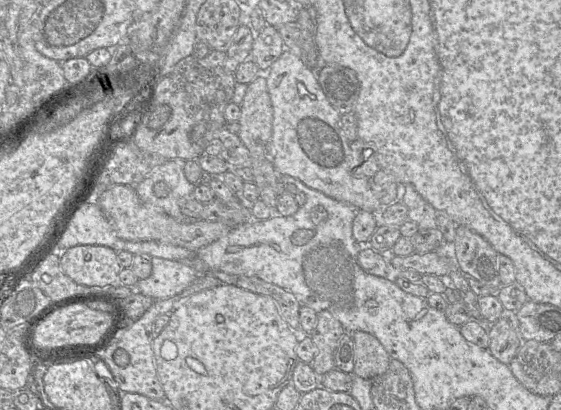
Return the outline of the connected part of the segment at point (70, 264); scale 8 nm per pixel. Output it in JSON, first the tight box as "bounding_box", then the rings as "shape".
{"bounding_box":[60,245,122,288],"shape":[[[77,245],[60,256],[63,272],[74,282],[89,287],[108,288],[118,281],[122,268],[118,253],[102,245]]]}

